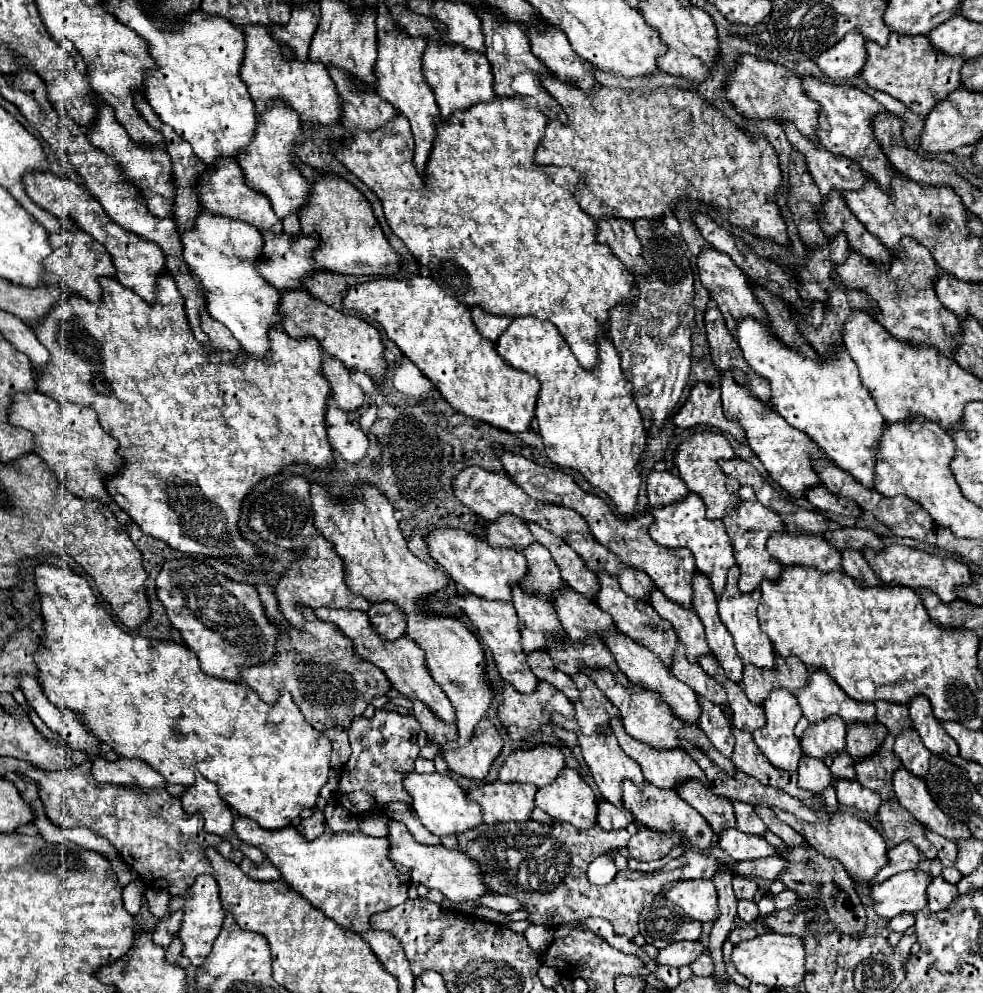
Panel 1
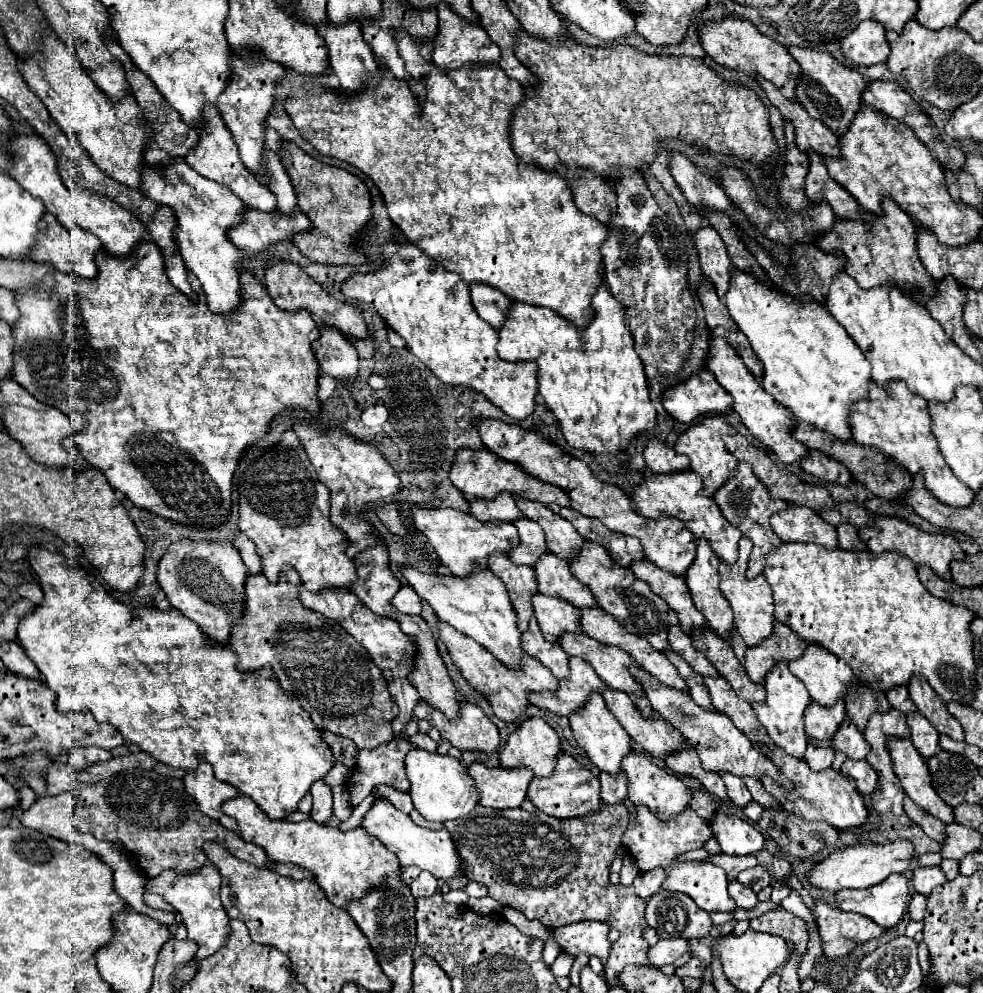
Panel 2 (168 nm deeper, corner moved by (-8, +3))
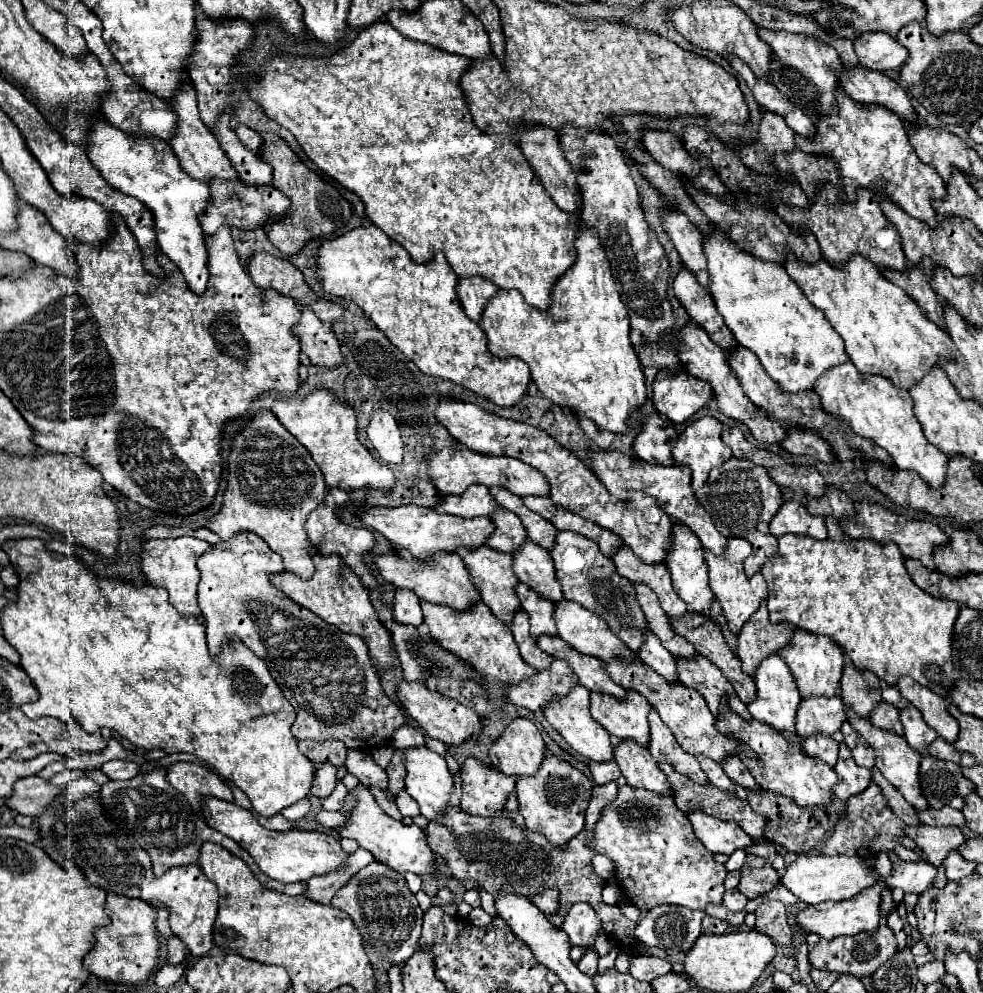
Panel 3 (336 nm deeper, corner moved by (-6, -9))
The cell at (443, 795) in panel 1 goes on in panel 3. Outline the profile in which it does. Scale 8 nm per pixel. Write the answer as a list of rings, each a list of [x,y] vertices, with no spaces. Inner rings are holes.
[[[428,747],[406,749],[406,771],[406,793],[420,805],[420,815],[424,815],[428,821],[442,821],[446,809],[450,807],[450,795],[454,791],[452,773],[448,771],[444,757],[430,751]]]

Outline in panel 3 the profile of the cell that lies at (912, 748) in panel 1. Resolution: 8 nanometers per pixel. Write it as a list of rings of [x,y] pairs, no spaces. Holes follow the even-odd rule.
[[[912,705],[900,711],[900,719],[902,719],[902,725],[904,725],[904,737],[906,737],[908,745],[918,753],[924,753],[926,745],[930,745],[938,737],[934,733],[934,729],[930,729],[924,723],[922,715]]]

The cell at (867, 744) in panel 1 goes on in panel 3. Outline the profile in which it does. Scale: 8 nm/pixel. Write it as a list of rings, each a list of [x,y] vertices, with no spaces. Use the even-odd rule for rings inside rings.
[[[848,657],[844,663],[840,691],[842,691],[840,697],[844,705],[850,707],[858,717],[870,717],[874,707],[882,703],[878,677],[870,671],[856,669]]]

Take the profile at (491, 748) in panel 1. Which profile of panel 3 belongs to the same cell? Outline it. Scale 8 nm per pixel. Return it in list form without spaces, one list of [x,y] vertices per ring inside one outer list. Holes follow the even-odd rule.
[[[402,681],[398,685],[398,699],[406,711],[408,717],[412,717],[416,721],[416,725],[430,737],[434,739],[440,739],[446,747],[454,747],[454,745],[462,745],[466,743],[468,739],[474,739],[482,733],[484,725],[480,721],[480,715],[464,705],[460,705],[456,699],[450,699],[450,697],[444,697],[442,693],[438,691],[432,691],[428,689],[424,683],[418,683],[418,681]]]

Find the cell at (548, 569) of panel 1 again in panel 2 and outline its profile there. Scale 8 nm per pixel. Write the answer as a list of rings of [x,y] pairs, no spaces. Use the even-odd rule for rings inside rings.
[[[520,517],[520,521],[514,521],[514,527],[518,529],[520,545],[516,549],[512,549],[512,553],[508,553],[508,557],[516,565],[534,567],[538,557],[548,551],[546,541],[544,541],[544,531],[540,529],[540,525],[536,525],[536,521],[532,521],[528,517]]]

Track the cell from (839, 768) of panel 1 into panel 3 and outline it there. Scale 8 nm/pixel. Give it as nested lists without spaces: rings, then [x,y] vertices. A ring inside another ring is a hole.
[[[850,723],[842,725],[842,735],[844,735],[844,743],[848,745],[848,749],[852,751],[852,759],[860,765],[860,767],[874,767],[874,751],[870,749],[870,745],[866,745],[866,741],[862,741],[862,737],[858,737],[858,733],[850,727]]]

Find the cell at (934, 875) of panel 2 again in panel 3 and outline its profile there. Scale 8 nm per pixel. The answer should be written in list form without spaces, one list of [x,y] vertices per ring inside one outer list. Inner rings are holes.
[[[904,861],[900,865],[894,865],[894,873],[886,877],[890,889],[900,887],[904,893],[916,893],[916,895],[928,891],[934,885],[934,879],[936,879],[936,869],[926,861],[920,863]]]

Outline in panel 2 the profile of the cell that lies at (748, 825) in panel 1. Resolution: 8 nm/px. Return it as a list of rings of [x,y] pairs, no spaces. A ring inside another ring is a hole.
[[[720,773],[720,777],[724,779],[724,783],[726,783],[726,793],[728,793],[728,797],[730,797],[730,801],[732,801],[734,805],[744,807],[748,801],[752,801],[750,791],[746,789],[746,785],[742,783],[740,777],[730,775],[730,773]]]

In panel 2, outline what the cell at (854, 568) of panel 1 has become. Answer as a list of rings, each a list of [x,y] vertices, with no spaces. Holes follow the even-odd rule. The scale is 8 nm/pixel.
[[[842,523],[836,529],[838,529],[838,545],[842,549],[846,549],[846,551],[864,551],[866,549],[866,545],[858,537],[858,531],[852,525]]]

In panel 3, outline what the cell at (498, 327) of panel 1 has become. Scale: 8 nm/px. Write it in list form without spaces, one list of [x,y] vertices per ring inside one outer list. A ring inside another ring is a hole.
[[[470,277],[470,279],[460,279],[458,283],[458,297],[462,301],[462,307],[466,315],[474,321],[480,323],[482,313],[488,305],[488,301],[498,293],[498,287],[482,277]]]

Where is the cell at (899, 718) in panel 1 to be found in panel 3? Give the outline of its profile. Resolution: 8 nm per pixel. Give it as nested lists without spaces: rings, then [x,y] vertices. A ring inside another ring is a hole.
[[[882,685],[882,699],[890,705],[894,705],[896,709],[906,709],[910,703],[898,693],[896,687],[890,687],[890,685]]]

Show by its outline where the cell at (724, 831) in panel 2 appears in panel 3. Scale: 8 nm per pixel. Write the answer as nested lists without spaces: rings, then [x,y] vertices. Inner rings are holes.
[[[692,811],[688,819],[696,831],[696,837],[710,853],[730,855],[732,851],[748,849],[754,843],[750,835],[746,835],[738,825],[730,821],[718,821],[702,811]]]

